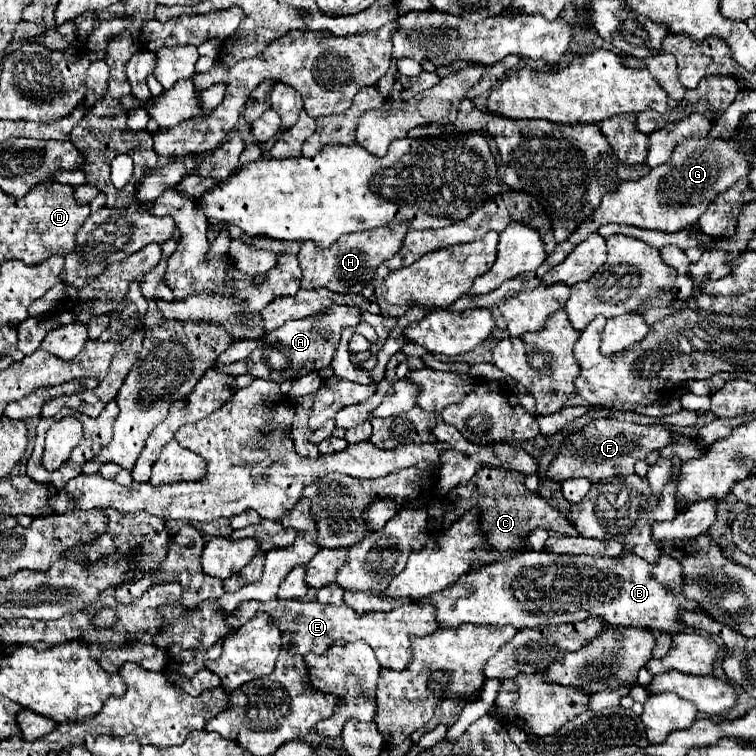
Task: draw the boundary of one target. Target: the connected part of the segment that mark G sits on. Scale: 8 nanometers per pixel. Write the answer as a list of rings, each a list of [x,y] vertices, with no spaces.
[[[737,130],[729,140],[717,138],[689,138],[683,140],[675,152],[673,160],[663,166],[651,168],[647,176],[635,182],[621,182],[615,192],[609,192],[601,198],[599,208],[581,224],[575,234],[581,234],[581,242],[593,234],[599,226],[607,222],[629,224],[643,230],[657,232],[679,232],[689,224],[697,224],[705,208],[717,198],[717,194],[731,188],[739,178],[749,172],[749,152],[739,152],[739,142],[743,142],[745,130]]]

